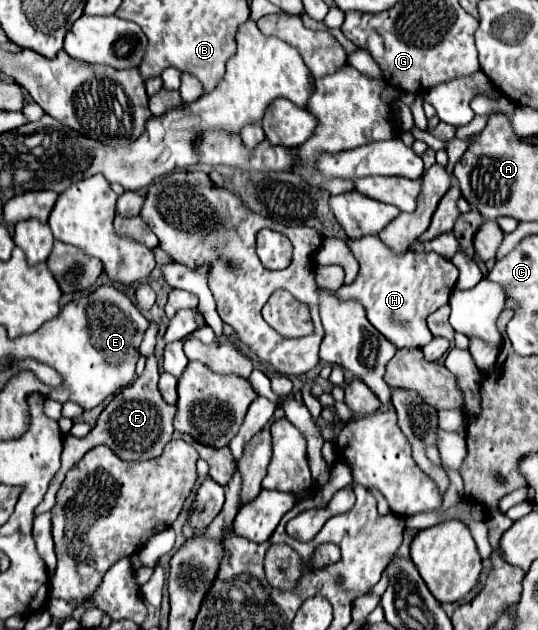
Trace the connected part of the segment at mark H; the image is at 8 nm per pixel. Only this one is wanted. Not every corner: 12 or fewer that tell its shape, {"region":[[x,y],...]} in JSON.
{"region":[[373,235],[347,239],[361,269],[331,291],[367,309],[397,349],[433,339],[457,267],[437,253],[395,257]]}

